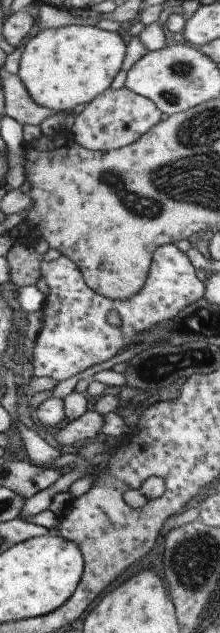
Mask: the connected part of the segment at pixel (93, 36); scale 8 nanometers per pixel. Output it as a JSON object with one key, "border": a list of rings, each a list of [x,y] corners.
{"border":[[[98,26],[46,28],[24,44],[18,74],[38,104],[66,112],[104,94],[120,70],[122,58],[124,42],[116,32],[106,32]]]}

